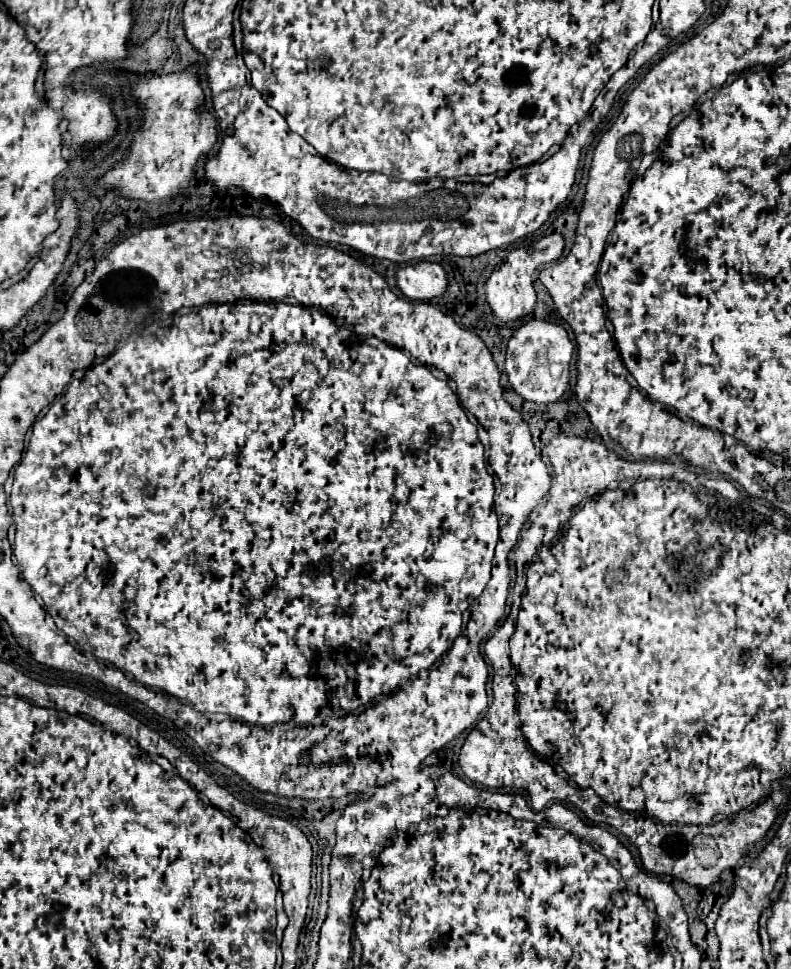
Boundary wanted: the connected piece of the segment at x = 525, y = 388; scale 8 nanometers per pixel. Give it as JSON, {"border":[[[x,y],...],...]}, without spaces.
{"border":[[[530,319],[516,329],[506,349],[506,375],[512,389],[526,401],[550,405],[562,399],[570,385],[570,359],[574,345],[562,325]]]}

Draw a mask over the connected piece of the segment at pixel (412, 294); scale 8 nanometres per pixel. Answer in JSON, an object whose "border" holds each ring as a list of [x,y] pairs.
{"border":[[[408,263],[396,271],[398,289],[412,301],[430,301],[446,291],[448,277],[438,263]]]}

